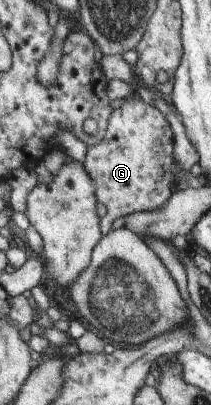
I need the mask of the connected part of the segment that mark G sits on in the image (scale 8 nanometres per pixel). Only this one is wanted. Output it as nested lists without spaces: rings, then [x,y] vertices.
[[[135,94],[125,99],[125,103],[110,114],[102,141],[87,146],[84,162],[96,186],[96,199],[107,208],[99,223],[102,236],[121,216],[162,209],[175,192],[174,133],[170,124],[159,109],[144,103]]]

